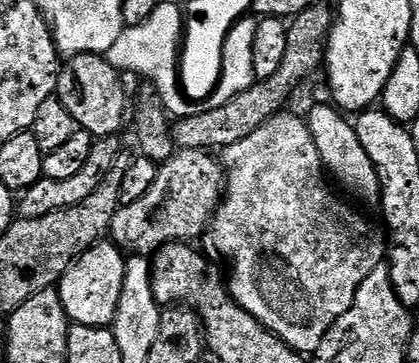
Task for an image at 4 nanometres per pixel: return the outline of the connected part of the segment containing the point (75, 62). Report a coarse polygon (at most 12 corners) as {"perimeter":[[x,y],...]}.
{"perimeter":[[101,53],[69,57],[56,95],[75,125],[107,139],[128,94]]}

